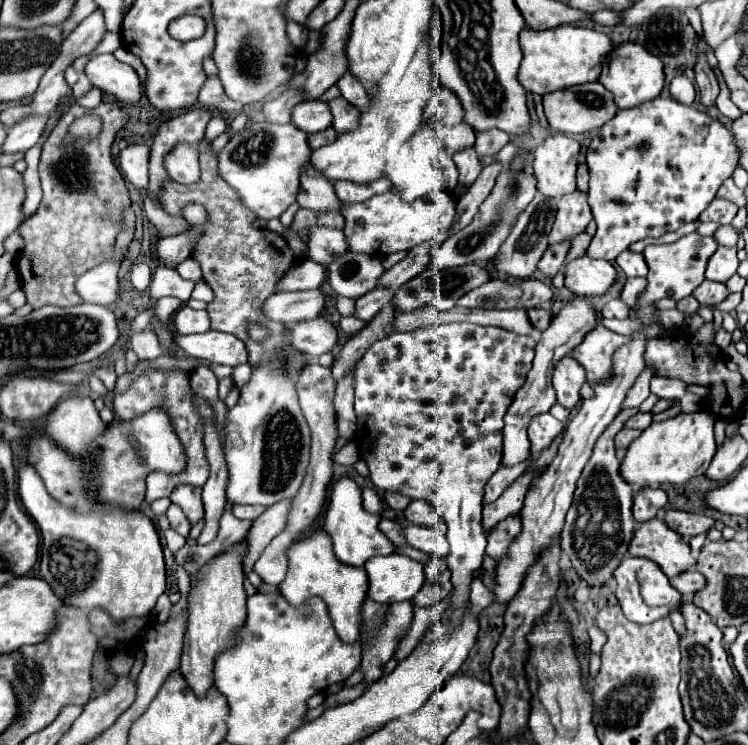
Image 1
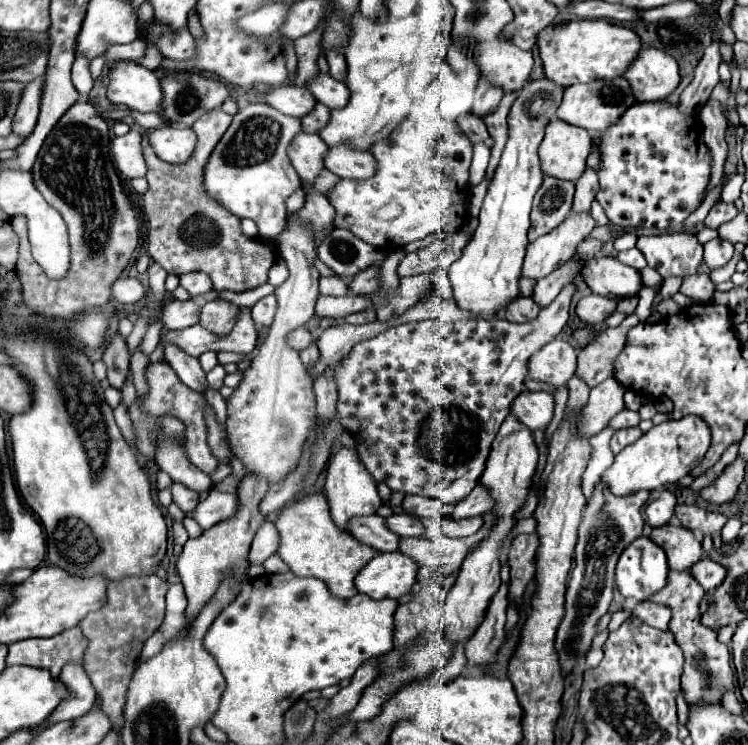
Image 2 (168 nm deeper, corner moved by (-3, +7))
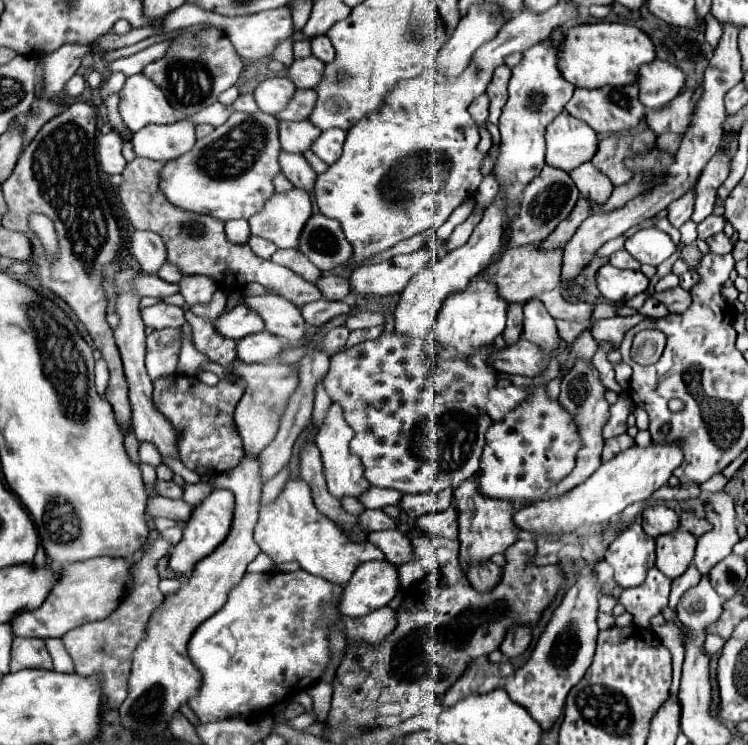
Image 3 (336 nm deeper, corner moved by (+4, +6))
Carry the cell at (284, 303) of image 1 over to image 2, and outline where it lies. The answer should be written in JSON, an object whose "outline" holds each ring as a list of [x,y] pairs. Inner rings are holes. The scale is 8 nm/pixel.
{"outline":[[[274,294],[260,298],[252,308],[252,320],[256,322],[256,326],[258,324],[270,326],[274,320],[274,314],[276,314],[276,296]]]}

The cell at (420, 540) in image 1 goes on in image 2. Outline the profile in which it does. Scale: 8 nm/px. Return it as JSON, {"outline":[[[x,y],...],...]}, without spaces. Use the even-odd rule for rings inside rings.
{"outline":[[[392,514],[390,518],[386,518],[386,524],[402,538],[422,538],[426,532],[426,526],[410,514]]]}

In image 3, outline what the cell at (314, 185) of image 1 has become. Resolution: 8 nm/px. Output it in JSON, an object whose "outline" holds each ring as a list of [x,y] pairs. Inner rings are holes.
{"outline":[[[279,121],[279,141],[281,147],[289,153],[303,153],[311,147],[311,143],[319,137],[321,129],[311,125],[311,121],[293,121],[287,125],[287,121]]]}

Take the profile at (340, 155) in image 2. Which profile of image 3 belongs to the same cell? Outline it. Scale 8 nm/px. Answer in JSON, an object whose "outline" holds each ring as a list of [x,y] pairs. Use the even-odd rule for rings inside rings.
{"outline":[[[325,129],[315,139],[315,145],[311,145],[311,149],[327,165],[333,165],[341,157],[341,149],[343,149],[343,143],[345,143],[345,135],[347,133],[343,129]]]}

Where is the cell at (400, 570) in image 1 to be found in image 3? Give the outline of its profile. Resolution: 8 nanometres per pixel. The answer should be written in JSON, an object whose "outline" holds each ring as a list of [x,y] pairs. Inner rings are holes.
{"outline":[[[387,561],[363,563],[343,587],[339,613],[347,617],[365,617],[367,613],[385,607],[397,591],[399,575],[395,565]]]}

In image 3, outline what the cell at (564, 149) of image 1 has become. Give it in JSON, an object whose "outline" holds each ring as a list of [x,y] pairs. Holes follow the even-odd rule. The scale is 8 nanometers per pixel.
{"outline":[[[559,113],[547,125],[547,155],[545,163],[563,171],[571,171],[581,163],[587,163],[597,153],[597,133],[591,131],[583,121]]]}

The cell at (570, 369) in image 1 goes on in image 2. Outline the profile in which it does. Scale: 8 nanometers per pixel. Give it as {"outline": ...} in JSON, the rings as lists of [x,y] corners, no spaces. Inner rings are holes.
{"outline":[[[552,340],[530,358],[528,368],[534,380],[566,386],[576,372],[576,350],[568,340]]]}

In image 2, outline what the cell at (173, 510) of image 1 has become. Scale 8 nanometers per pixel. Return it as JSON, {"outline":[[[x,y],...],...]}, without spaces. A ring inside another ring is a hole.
{"outline":[[[172,484],[172,496],[174,496],[174,502],[180,506],[180,510],[190,518],[194,508],[198,506],[198,494],[184,488],[182,484]]]}

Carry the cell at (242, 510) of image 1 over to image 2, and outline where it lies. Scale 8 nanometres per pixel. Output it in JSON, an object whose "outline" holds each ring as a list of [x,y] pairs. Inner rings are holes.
{"outline":[[[212,488],[208,492],[208,498],[196,506],[196,512],[192,518],[196,518],[196,522],[206,530],[230,518],[236,510],[238,510],[238,498],[234,492],[220,492]]]}

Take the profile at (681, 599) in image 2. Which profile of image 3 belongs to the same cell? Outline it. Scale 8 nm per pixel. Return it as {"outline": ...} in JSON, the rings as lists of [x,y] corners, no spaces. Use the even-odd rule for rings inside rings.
{"outline":[[[657,567],[649,569],[643,585],[637,585],[635,589],[623,589],[619,595],[619,603],[635,617],[635,623],[641,627],[647,627],[649,619],[657,613],[661,613],[663,607],[667,607],[671,589],[671,579],[665,577]]]}

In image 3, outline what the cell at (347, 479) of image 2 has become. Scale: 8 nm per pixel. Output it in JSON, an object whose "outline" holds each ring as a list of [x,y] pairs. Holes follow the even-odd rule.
{"outline":[[[331,403],[329,411],[325,415],[325,421],[323,421],[323,425],[315,437],[315,445],[319,447],[321,457],[323,457],[323,473],[327,479],[329,493],[337,499],[343,495],[359,497],[365,489],[369,489],[369,481],[363,475],[363,463],[359,461],[359,457],[351,455],[351,451],[349,451],[351,439],[353,439],[353,431],[349,429],[349,425],[343,419],[343,409],[337,403]]]}

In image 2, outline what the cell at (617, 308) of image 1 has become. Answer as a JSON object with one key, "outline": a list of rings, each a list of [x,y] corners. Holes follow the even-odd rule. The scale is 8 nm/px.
{"outline":[[[590,294],[586,298],[582,298],[576,304],[576,314],[580,316],[580,320],[584,320],[590,326],[598,326],[602,324],[610,314],[616,312],[616,300],[606,298],[606,296],[598,296],[598,294]]]}

